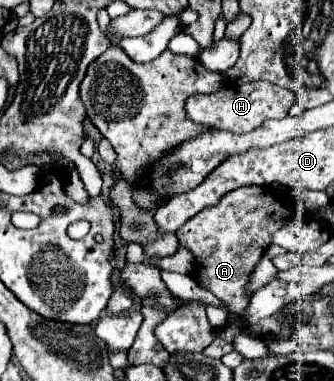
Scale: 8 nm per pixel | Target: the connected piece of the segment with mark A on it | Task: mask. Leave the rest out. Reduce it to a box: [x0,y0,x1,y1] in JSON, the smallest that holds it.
[175,185,295,313]

